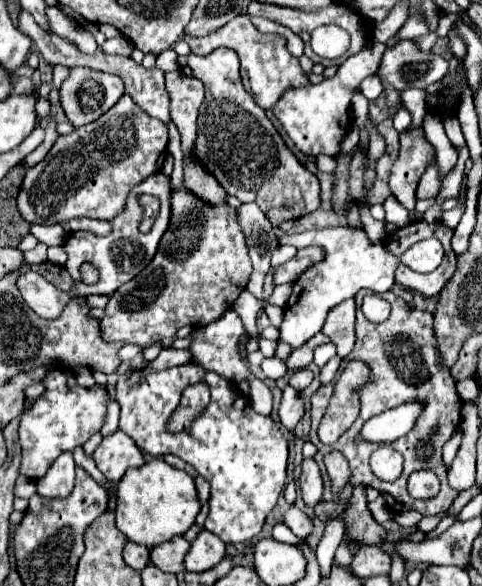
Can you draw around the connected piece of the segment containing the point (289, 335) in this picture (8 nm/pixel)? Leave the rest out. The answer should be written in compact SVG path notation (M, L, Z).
M328 227L320 231L304 231L304 233L282 237L280 245L286 245L286 243L298 249L308 247L308 245L320 245L326 251L326 259L320 265L300 275L288 299L284 321L280 325L280 339L286 341L292 349L300 347L312 335L316 335L324 327L324 321L330 309L342 303L344 299L354 297L360 289L370 289L374 293L386 293L394 285L394 271L400 261L386 251L384 243L370 243L362 229Z

